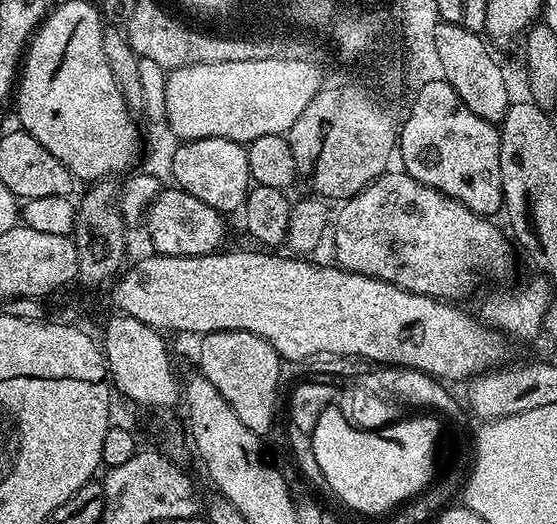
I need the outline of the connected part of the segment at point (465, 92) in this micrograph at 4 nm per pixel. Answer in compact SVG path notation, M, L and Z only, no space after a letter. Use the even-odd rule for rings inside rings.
M442 22L435 30L435 46L445 69L444 80L452 86L452 90L456 90L460 102L464 102L464 106L468 106L472 114L484 118L488 123L501 125L508 114L512 97L510 88L506 85L506 76L490 53L491 45L477 32Z

